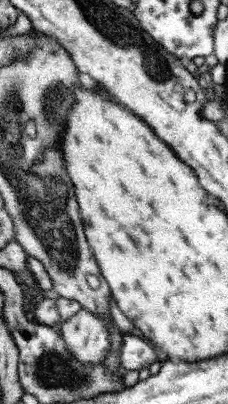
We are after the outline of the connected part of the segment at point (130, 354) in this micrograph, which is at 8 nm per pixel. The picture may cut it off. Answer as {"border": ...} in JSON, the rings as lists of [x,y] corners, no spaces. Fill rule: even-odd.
{"border":[[[134,335],[124,336],[124,343],[121,349],[121,360],[127,370],[144,369],[156,361],[166,360],[152,343],[140,339]]]}

